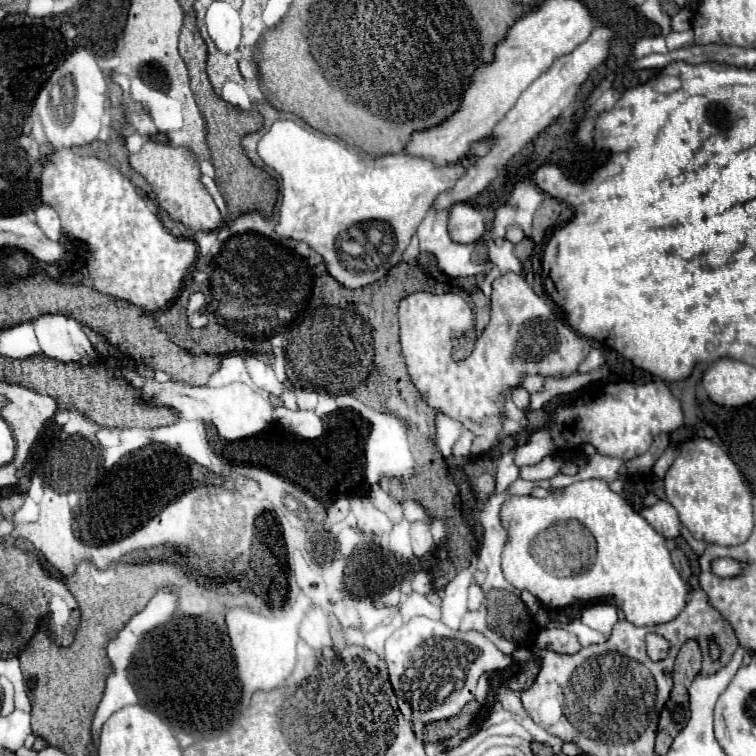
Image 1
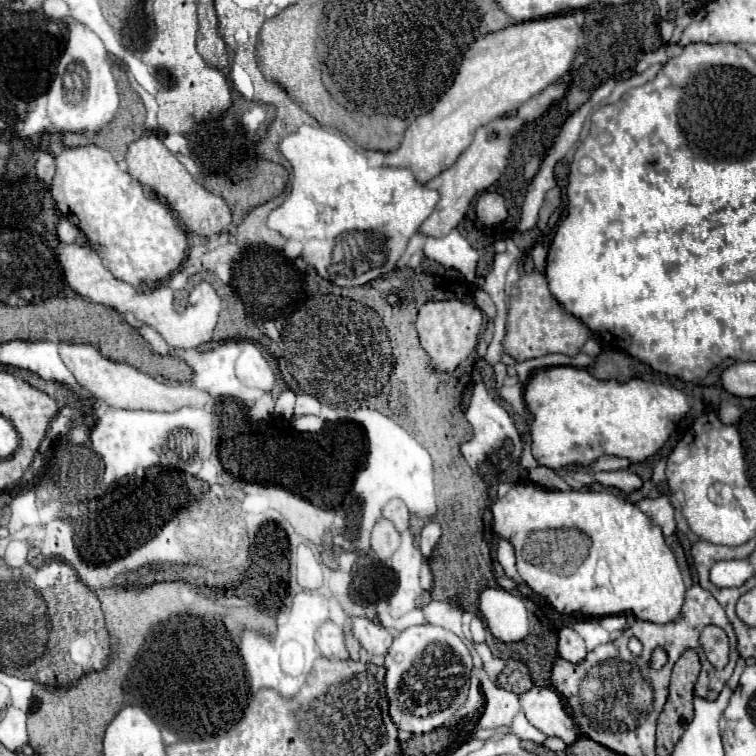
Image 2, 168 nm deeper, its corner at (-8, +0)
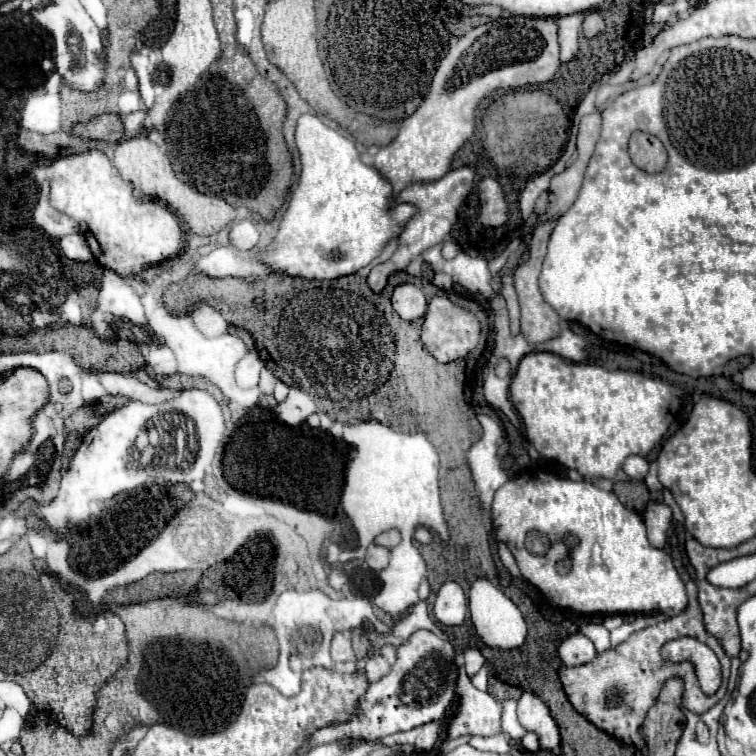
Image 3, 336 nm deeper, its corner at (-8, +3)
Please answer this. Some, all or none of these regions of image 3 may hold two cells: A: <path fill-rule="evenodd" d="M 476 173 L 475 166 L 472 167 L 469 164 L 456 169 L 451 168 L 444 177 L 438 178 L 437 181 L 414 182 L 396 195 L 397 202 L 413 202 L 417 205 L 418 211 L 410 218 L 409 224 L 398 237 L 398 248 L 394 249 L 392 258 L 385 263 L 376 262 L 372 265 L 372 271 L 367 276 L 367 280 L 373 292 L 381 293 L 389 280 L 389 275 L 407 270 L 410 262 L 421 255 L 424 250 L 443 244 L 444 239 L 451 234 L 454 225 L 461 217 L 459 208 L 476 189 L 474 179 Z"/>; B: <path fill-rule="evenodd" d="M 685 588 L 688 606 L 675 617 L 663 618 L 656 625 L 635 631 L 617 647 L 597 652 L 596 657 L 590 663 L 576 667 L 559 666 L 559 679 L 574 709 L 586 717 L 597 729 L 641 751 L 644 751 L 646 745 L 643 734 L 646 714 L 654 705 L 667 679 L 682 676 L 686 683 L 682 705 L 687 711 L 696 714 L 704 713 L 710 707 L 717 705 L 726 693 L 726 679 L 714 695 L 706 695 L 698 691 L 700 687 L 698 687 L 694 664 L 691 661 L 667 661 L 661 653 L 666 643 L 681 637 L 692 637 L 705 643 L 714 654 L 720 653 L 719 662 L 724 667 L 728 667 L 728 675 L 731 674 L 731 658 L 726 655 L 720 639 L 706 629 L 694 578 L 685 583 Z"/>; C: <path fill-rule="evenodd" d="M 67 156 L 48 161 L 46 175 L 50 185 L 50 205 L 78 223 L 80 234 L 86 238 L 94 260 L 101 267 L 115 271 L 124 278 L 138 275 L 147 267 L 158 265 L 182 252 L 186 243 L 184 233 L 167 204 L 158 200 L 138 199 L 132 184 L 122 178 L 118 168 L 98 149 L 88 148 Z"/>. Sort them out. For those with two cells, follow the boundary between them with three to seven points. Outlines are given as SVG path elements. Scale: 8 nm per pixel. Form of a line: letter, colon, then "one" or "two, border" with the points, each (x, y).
A: one
B: one
C: one

